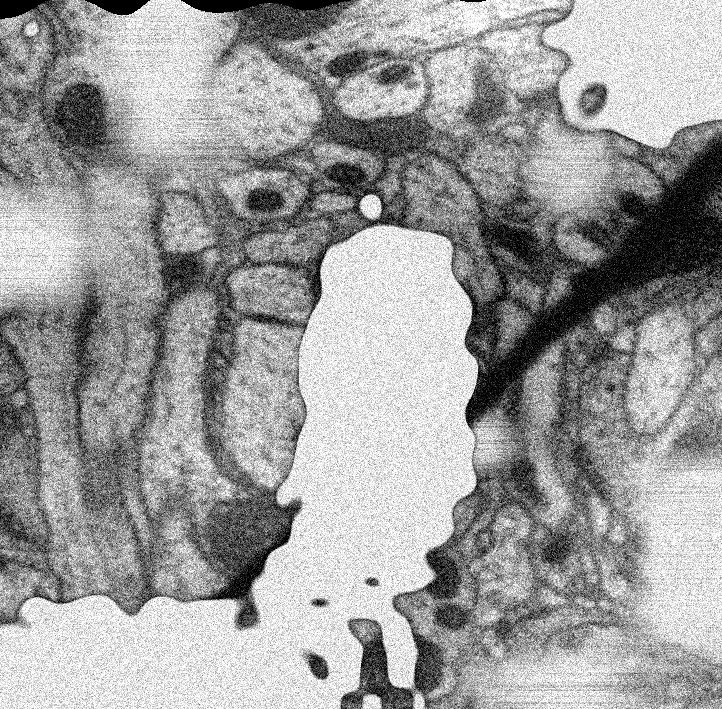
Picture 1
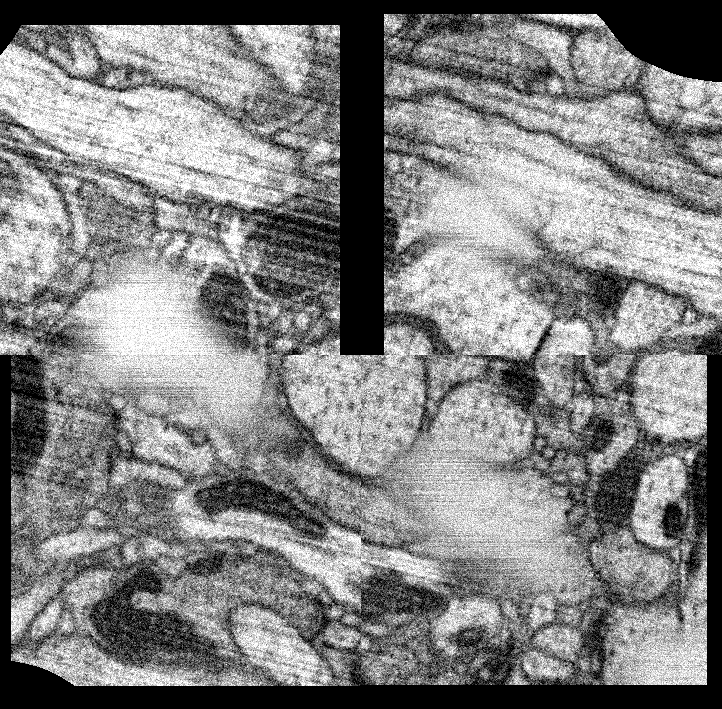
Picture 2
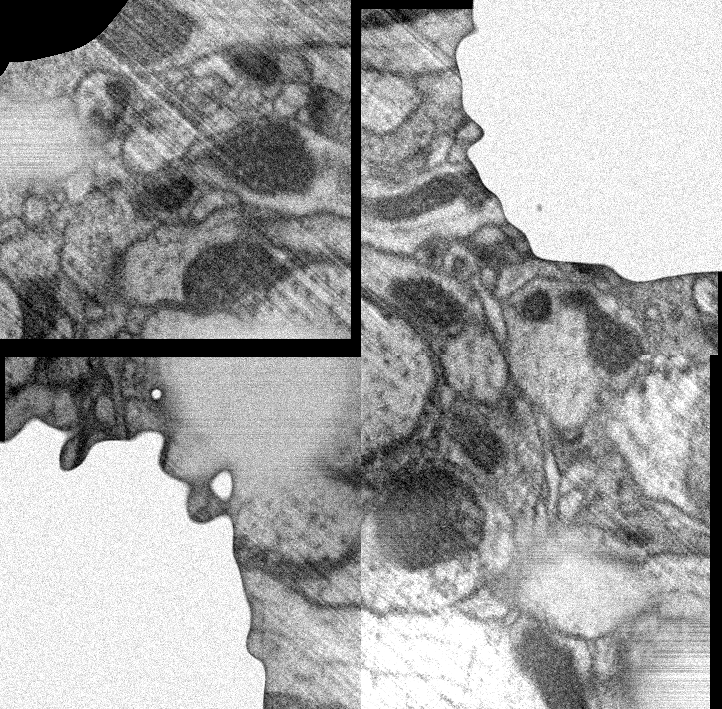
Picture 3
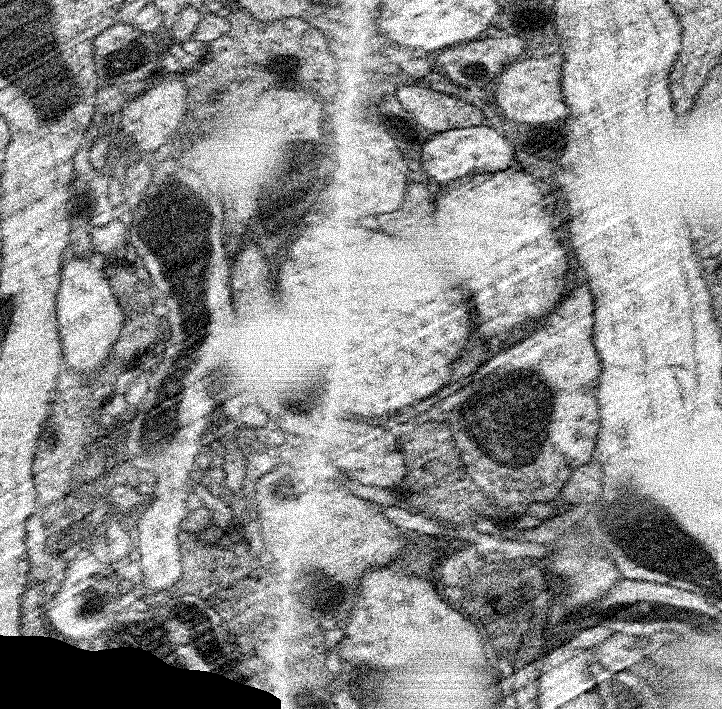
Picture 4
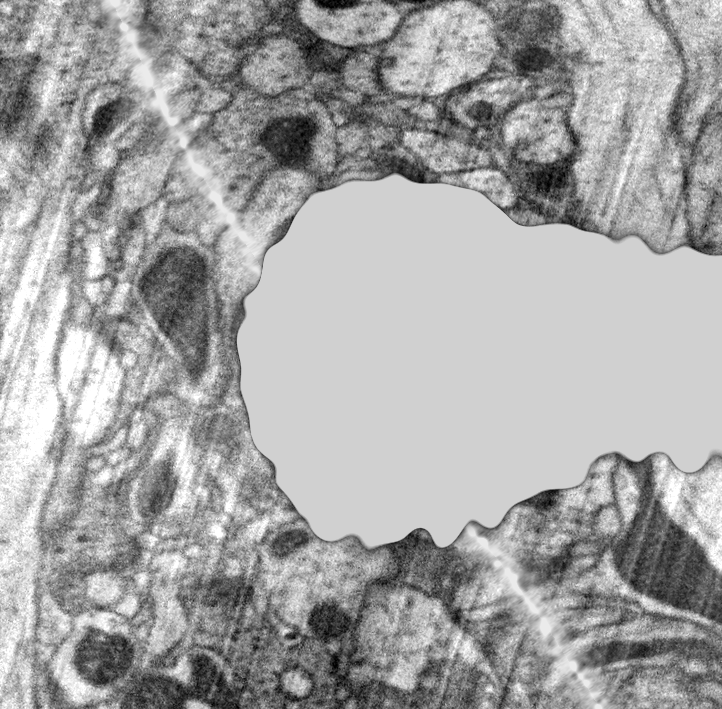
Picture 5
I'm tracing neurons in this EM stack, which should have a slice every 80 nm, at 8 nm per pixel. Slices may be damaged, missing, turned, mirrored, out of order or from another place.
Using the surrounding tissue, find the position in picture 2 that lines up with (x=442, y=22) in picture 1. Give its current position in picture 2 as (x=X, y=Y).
(x=699, y=583)

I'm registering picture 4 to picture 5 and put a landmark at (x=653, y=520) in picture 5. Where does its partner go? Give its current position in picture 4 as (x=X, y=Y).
(x=634, y=483)

